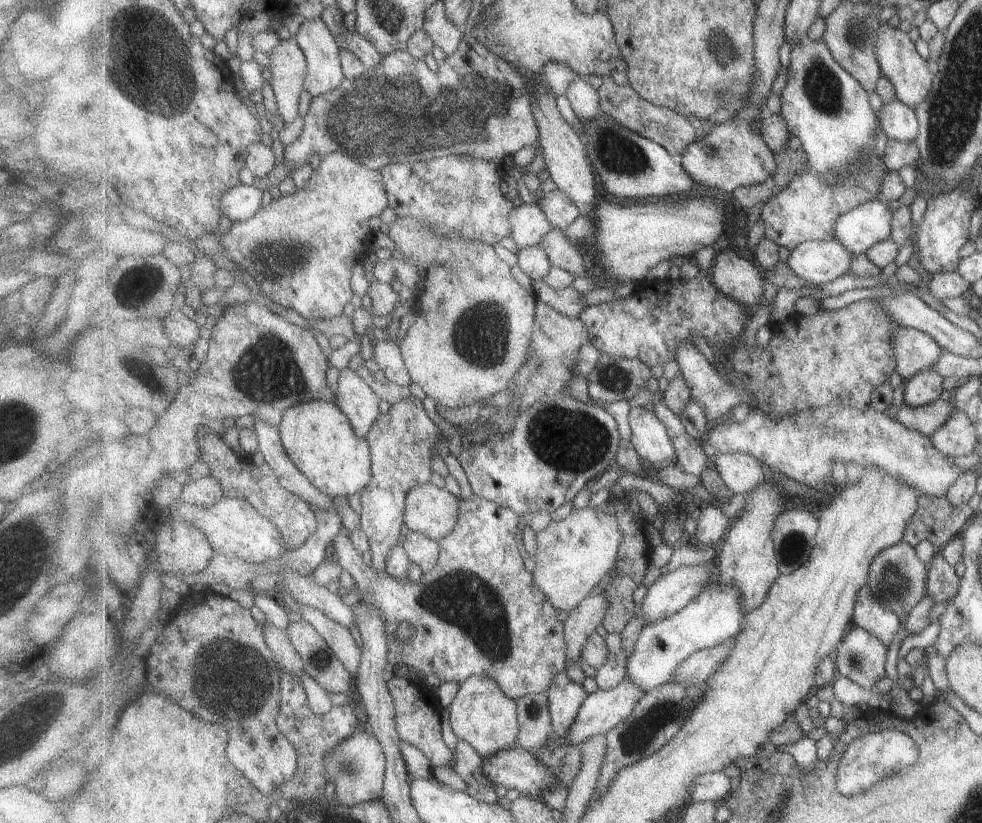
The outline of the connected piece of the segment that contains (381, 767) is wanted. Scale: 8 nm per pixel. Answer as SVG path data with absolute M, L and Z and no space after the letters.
M363 728L363 730L357 731L348 739L341 741L331 752L324 756L324 770L328 774L328 780L333 782L336 790L336 802L346 807L354 807L361 803L367 803L374 801L383 795L384 790L384 778L388 759L384 751L383 745L380 740L373 735L370 730Z

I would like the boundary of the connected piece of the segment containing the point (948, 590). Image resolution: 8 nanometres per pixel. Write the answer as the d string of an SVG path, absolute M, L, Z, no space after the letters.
M937 553L929 562L928 594L937 603L953 600L958 593L960 579L955 572L955 564L950 563L941 553Z

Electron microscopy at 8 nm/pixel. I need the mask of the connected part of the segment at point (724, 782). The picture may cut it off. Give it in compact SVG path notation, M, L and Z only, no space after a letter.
M722 771L707 773L695 779L692 801L713 801L722 804L730 796L733 780Z

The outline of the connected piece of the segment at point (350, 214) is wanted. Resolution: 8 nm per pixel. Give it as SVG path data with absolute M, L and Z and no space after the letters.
M335 151L321 158L321 162L317 170L314 171L311 180L303 187L287 196L280 196L279 199L273 200L269 206L261 207L249 220L246 221L232 221L230 231L227 234L221 234L218 231L213 232L214 235L220 236L220 243L226 250L227 256L231 256L231 260L235 262L240 268L244 269L262 288L262 290L269 296L272 302L283 306L283 308L290 308L295 310L302 317L305 317L309 322L318 323L324 318L333 318L334 316L341 316L345 306L351 302L353 298L352 289L352 274L355 270L358 260L364 260L365 255L371 250L371 237L373 230L369 228L369 220L373 216L381 216L381 212L387 208L388 193L385 186L383 175L381 171L367 168L363 163L355 160L353 157L347 156L341 151Z

